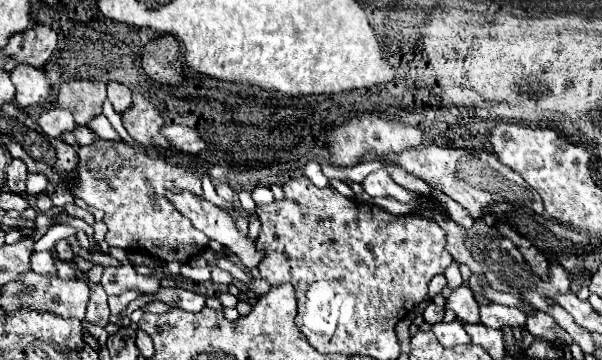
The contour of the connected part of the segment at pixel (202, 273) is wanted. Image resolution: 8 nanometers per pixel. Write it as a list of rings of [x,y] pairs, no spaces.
[[[185,263],[180,270],[180,275],[197,282],[201,282],[211,279],[211,270],[207,266],[197,267],[195,265]]]

